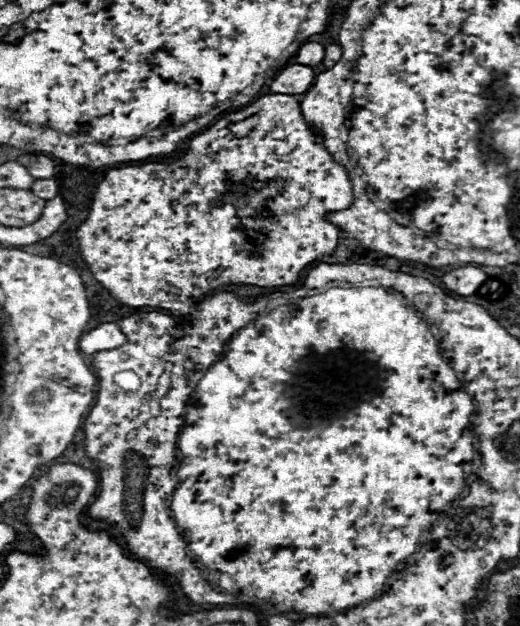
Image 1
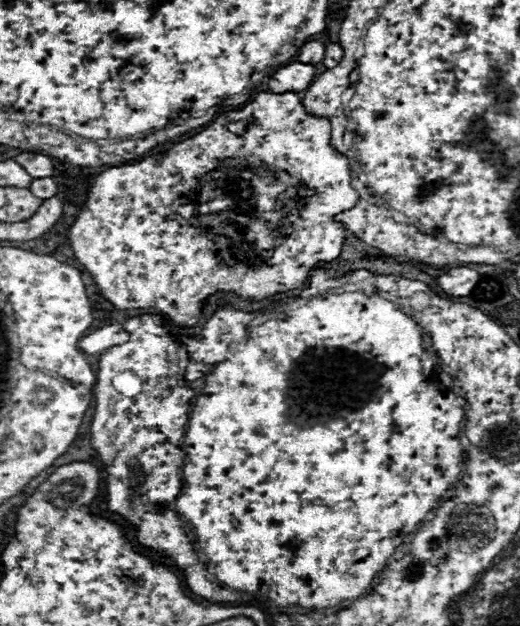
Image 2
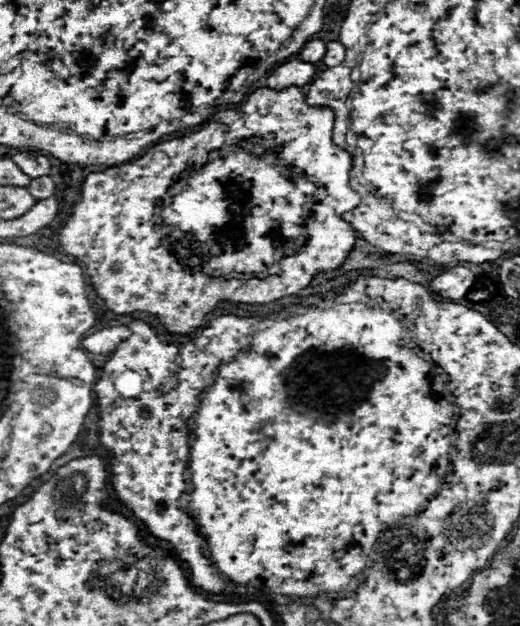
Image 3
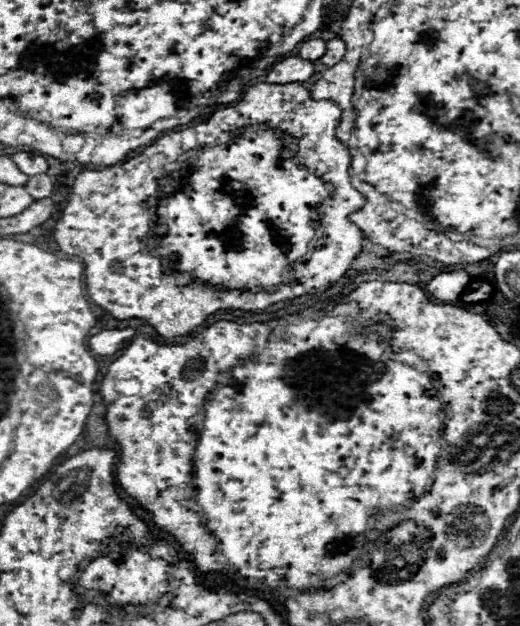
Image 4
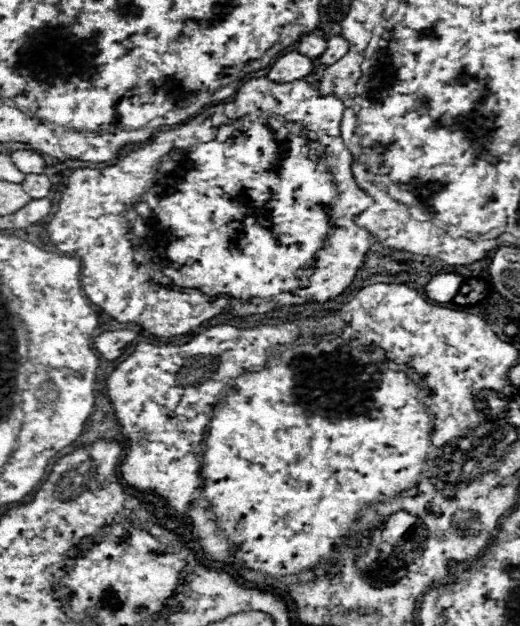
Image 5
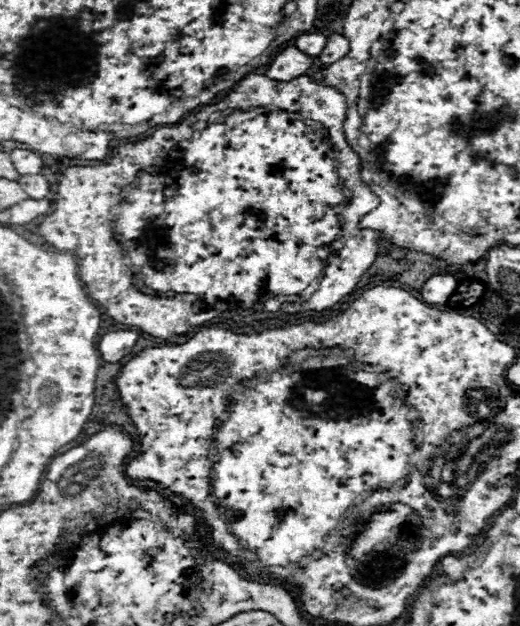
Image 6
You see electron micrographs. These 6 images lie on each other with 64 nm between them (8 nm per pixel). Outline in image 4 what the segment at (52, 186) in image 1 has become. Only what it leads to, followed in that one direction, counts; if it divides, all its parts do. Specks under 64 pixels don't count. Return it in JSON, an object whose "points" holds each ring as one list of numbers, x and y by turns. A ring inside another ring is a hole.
{"points":[[40,174,40,176,32,176,28,178,28,184,24,184,26,192,34,198,34,200,40,200,40,198,48,198,52,194,52,180,50,176,46,174]]}

